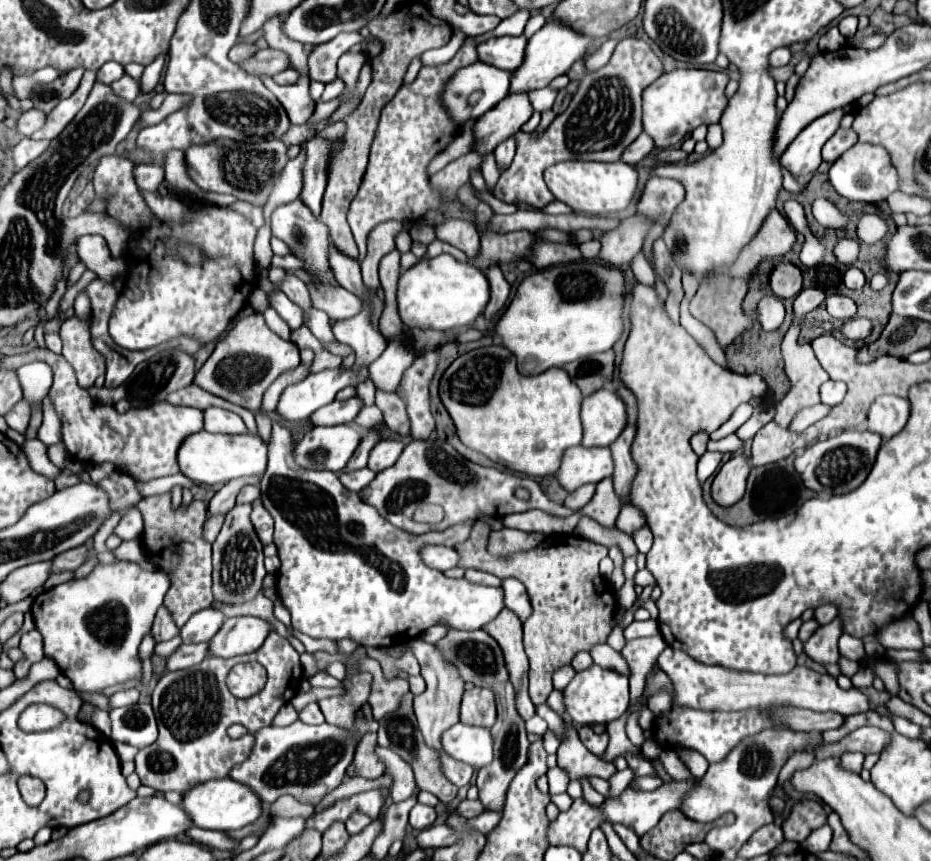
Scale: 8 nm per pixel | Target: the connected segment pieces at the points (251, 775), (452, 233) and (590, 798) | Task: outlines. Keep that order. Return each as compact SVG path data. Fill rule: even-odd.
M357 712L351 730L341 730L331 724L309 726L301 720L285 728L261 728L259 732L255 732L255 746L249 758L231 768L229 778L249 786L263 804L273 804L279 796L291 794L303 804L317 806L323 796L335 790L345 778L345 770L351 764L357 746L355 734L365 734L367 730L377 730L377 724L369 722L363 712Z
M447 220L445 224L439 224L439 238L443 242L453 244L455 248L463 250L469 260L477 258L481 252L479 234L471 222L465 220Z
M581 778L579 782L581 782L581 788L583 788L583 798L585 798L589 804L599 806L599 804L605 800L605 798L603 798L599 792L595 792L595 788L589 784L589 778Z

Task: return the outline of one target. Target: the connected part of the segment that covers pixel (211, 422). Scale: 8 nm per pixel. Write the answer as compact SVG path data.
M207 408L203 410L203 422L207 432L219 432L219 434L245 434L247 428L243 420L223 408Z

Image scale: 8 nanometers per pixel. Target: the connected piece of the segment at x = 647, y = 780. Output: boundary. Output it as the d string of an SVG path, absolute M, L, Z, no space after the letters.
M639 776L629 786L635 788L635 790L655 790L663 783L664 781L658 776L655 776L655 778L653 776Z

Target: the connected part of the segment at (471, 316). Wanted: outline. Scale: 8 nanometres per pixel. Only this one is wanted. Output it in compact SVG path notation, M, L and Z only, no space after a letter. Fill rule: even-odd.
M441 254L437 258L419 260L413 268L405 270L397 284L397 312L405 326L409 328L423 328L423 330L451 330L451 328L465 328L475 322L475 318L483 312L489 302L489 282L485 274L475 268L473 264L463 264L449 254Z

